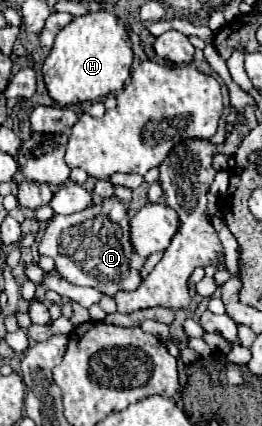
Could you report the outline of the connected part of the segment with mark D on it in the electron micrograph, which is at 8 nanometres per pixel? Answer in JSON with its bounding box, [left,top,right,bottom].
[38,198,148,296]

